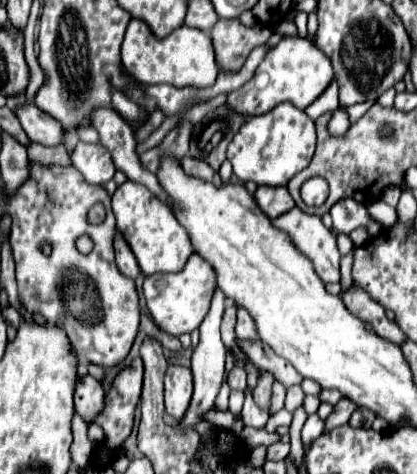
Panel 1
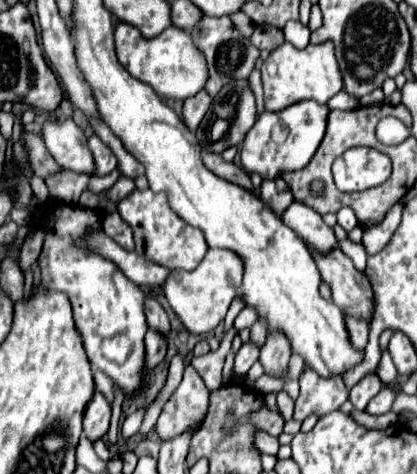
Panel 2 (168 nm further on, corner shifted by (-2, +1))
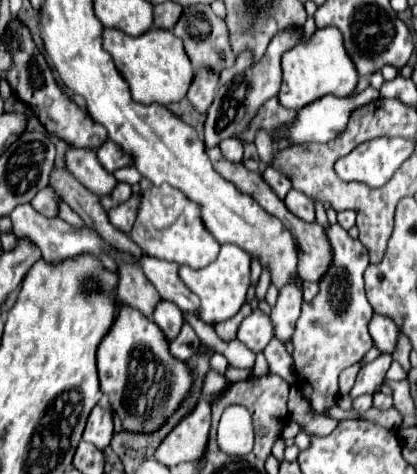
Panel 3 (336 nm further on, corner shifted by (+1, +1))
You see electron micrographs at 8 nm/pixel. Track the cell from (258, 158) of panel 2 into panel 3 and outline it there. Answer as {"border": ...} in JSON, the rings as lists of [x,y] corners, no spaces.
{"border":[[[368,86],[366,90],[362,90],[360,94],[350,94],[350,96],[322,96],[320,100],[316,100],[314,104],[308,104],[306,108],[298,110],[298,116],[296,116],[296,122],[290,124],[290,126],[282,126],[278,130],[278,134],[286,140],[292,140],[294,144],[310,144],[310,142],[328,142],[328,140],[334,140],[334,136],[340,136],[340,132],[344,132],[346,124],[348,124],[348,116],[364,106],[364,104],[370,104],[372,100],[378,100],[378,90],[374,90],[372,86]]]}

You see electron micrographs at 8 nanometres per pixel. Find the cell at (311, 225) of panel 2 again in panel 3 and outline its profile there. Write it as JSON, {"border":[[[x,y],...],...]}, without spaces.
{"border":[[[290,190],[284,198],[284,204],[288,206],[288,210],[292,214],[296,214],[298,218],[306,220],[306,222],[314,222],[314,204],[308,196],[304,196],[304,192],[300,190]]]}

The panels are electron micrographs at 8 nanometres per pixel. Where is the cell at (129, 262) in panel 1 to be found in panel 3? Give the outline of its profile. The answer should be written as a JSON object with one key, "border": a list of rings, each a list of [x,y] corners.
{"border":[[[142,192],[132,194],[126,202],[122,202],[122,204],[118,204],[118,206],[114,206],[114,208],[108,210],[110,222],[116,228],[120,228],[122,232],[126,232],[126,234],[132,230],[132,224],[136,220],[136,212],[140,208],[140,196],[142,196]]]}

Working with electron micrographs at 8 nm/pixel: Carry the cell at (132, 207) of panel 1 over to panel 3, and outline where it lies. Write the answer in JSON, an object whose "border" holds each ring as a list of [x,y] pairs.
{"border":[[[162,184],[160,188],[154,186],[144,192],[142,206],[138,210],[130,238],[148,256],[176,262],[180,266],[188,264],[192,268],[208,266],[212,260],[216,260],[220,250],[216,238],[208,232],[208,228],[204,228],[204,222],[200,220],[200,206],[188,200],[180,190],[172,188],[170,184]]]}

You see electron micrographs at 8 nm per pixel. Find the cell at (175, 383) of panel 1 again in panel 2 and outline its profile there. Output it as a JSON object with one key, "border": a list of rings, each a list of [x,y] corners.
{"border":[[[189,364],[183,372],[183,380],[177,390],[165,402],[159,420],[157,420],[157,434],[167,440],[179,432],[183,432],[191,422],[199,420],[209,402],[209,390],[203,384],[197,370]]]}

